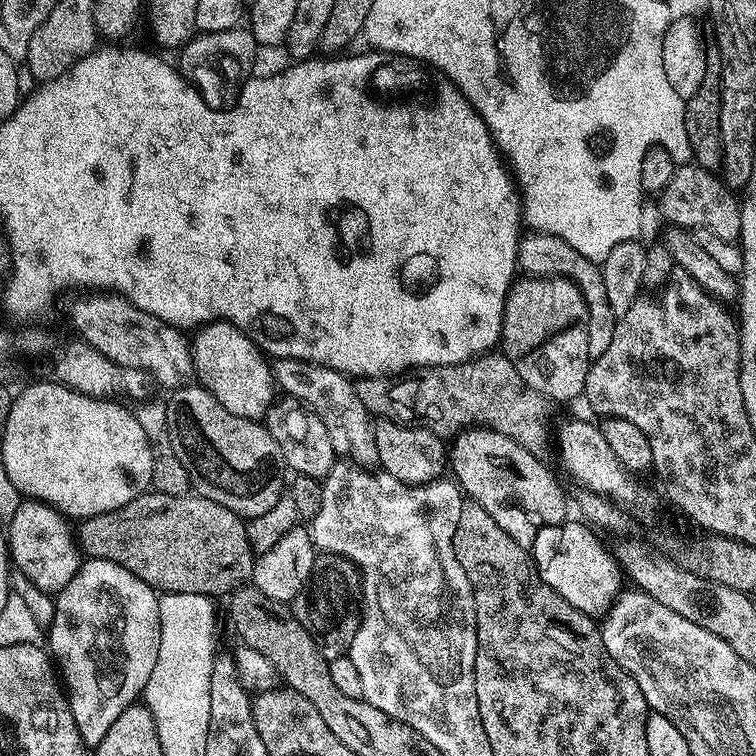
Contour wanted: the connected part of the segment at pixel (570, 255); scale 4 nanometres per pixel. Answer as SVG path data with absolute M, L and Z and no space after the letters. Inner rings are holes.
M528 230L520 237L520 245L516 251L516 262L519 271L524 274L536 274L541 271L540 256L549 264L549 269L555 270L559 275L566 276L575 281L582 290L588 306L588 333L590 334L590 357L595 358L606 351L606 346L610 346L610 338L614 338L617 316L610 308L610 301L606 296L606 282L601 265L597 261L583 256L570 244L564 242L562 238L550 232L537 232Z

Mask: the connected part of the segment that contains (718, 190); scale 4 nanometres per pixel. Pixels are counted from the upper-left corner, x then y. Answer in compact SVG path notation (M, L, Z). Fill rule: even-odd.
M694 162L681 163L670 178L670 182L666 182L658 193L658 199L660 199L660 212L671 225L689 230L706 227L707 231L718 234L720 238L739 241L741 203L733 189L728 187L715 171L703 168Z

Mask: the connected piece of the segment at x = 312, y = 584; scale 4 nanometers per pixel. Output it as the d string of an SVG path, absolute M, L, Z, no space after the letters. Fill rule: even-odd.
M333 552L317 555L314 566L312 567L312 576L308 579L306 585L308 605L297 603L294 608L294 614L304 623L304 629L314 638L314 642L320 647L320 652L327 661L345 655L352 646L352 639L358 627L358 608L357 605L355 608L354 605L348 604L348 592L359 593L361 588L362 577L360 569L352 561Z

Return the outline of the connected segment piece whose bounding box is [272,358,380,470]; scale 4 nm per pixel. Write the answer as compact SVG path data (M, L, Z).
M277 359L272 364L272 375L281 389L284 388L289 397L303 402L326 426L330 434L330 442L334 446L337 457L347 458L361 468L375 469L379 465L378 442L375 438L376 425L374 417L362 402L358 402L356 385L342 372L335 372L321 364L313 364L311 360Z

